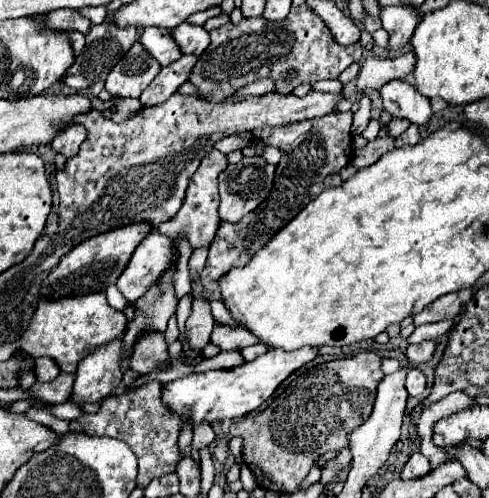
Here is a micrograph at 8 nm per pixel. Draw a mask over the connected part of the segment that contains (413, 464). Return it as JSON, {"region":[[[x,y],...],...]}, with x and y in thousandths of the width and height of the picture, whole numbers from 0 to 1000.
{"region":[[[847,910],[822,942],[822,962],[859,962],[883,946],[879,926],[863,910]]]}

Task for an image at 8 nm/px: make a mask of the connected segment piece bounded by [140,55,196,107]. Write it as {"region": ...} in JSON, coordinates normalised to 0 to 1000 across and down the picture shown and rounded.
{"region":[[[372,110],[360,127],[335,135],[331,147],[323,147],[323,155],[319,155],[319,159],[303,171],[303,179],[294,179],[294,187],[286,191],[290,215],[327,211],[327,207],[335,207],[339,199],[348,199],[348,195],[364,183],[364,175],[384,163],[397,131],[401,131],[401,114],[393,114],[393,110]]]}

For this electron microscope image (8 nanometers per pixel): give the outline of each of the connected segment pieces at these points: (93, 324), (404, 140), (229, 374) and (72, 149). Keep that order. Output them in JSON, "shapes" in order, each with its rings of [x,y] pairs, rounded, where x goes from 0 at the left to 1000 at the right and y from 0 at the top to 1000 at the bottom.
{"shapes":[[[[184,588],[172,596],[131,596],[131,600],[82,600],[78,604],[78,620],[61,645],[61,653],[53,657],[45,681],[37,685],[37,697],[49,701],[53,709],[61,709],[61,717],[106,717],[119,733],[123,745],[135,749],[155,749],[155,733],[168,717],[176,717],[188,701],[245,677],[258,661],[258,633],[229,620],[217,604],[213,588]]],[[[838,251],[834,263],[826,263],[814,279],[810,279],[810,295],[826,295],[826,291],[851,291],[859,283],[859,267],[855,267],[855,255],[851,251]]],[[[569,697],[548,701],[540,713],[524,717],[519,725],[495,729],[474,741],[401,749],[401,753],[380,753],[372,761],[360,761],[331,781],[331,797],[344,821],[368,833],[372,845],[393,837],[393,853],[413,845],[434,849],[442,841],[458,845],[458,841],[495,837],[511,825],[524,825],[589,753],[597,753],[605,741],[646,721],[646,713],[650,713],[646,697],[618,697],[605,705],[581,705]]],[[[143,251],[127,267],[119,267],[106,283],[106,299],[115,307],[127,307],[131,315],[151,315],[164,299],[164,291],[176,279],[176,259],[172,251]]]]}

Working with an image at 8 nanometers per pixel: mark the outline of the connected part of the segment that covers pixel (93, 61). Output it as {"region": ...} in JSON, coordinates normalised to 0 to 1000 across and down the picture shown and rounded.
{"region":[[[221,42],[209,46],[209,50],[192,50],[184,58],[184,66],[176,70],[176,94],[172,94],[172,102],[155,114],[147,139],[139,139],[135,171],[147,175],[147,179],[155,179],[155,183],[176,183],[196,163],[217,163],[217,155],[229,143],[229,135],[254,114],[254,106],[270,94],[270,86],[278,78],[282,78],[278,54],[254,54],[254,58],[245,58],[241,50],[229,50]]]}

